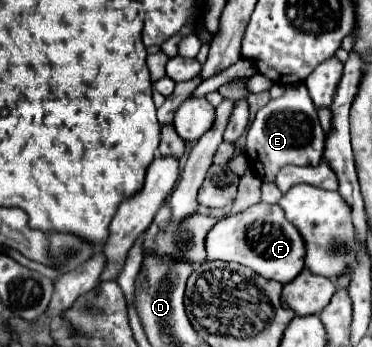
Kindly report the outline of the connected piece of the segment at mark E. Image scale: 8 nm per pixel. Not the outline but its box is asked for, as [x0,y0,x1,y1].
[247,83,325,181]

